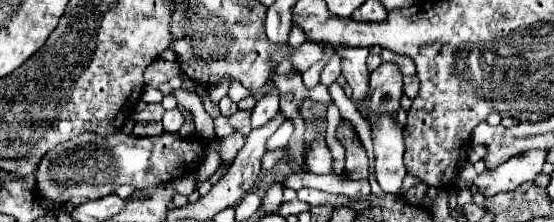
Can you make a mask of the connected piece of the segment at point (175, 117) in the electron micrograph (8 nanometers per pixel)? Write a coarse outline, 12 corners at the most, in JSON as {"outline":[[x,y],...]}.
{"outline":[[170,109],[162,117],[164,131],[176,131],[184,123],[180,109]]}

